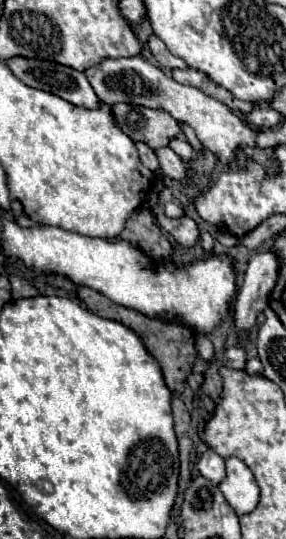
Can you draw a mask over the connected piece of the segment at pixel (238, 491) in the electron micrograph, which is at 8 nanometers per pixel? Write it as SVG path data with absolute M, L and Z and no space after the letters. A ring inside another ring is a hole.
M238 458L226 460L226 478L218 486L238 516L250 514L256 508L260 490L250 468L242 460Z

